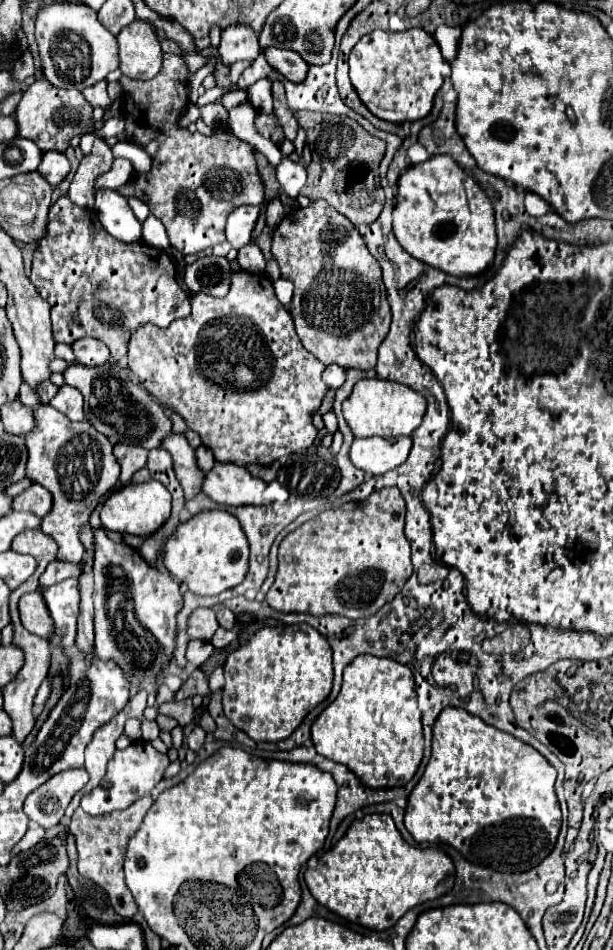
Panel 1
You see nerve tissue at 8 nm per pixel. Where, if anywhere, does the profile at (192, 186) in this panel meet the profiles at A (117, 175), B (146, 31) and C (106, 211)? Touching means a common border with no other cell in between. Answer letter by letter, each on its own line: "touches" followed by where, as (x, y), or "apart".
A: touches (126, 182)
B: touches (146, 79)
C: touches (121, 194)

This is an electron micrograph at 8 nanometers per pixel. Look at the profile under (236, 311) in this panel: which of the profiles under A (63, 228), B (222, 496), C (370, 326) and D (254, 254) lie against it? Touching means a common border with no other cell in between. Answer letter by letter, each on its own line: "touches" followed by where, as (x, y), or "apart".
A: touches (160, 326)
B: touches (230, 462)
C: touches (301, 341)
D: touches (250, 272)

